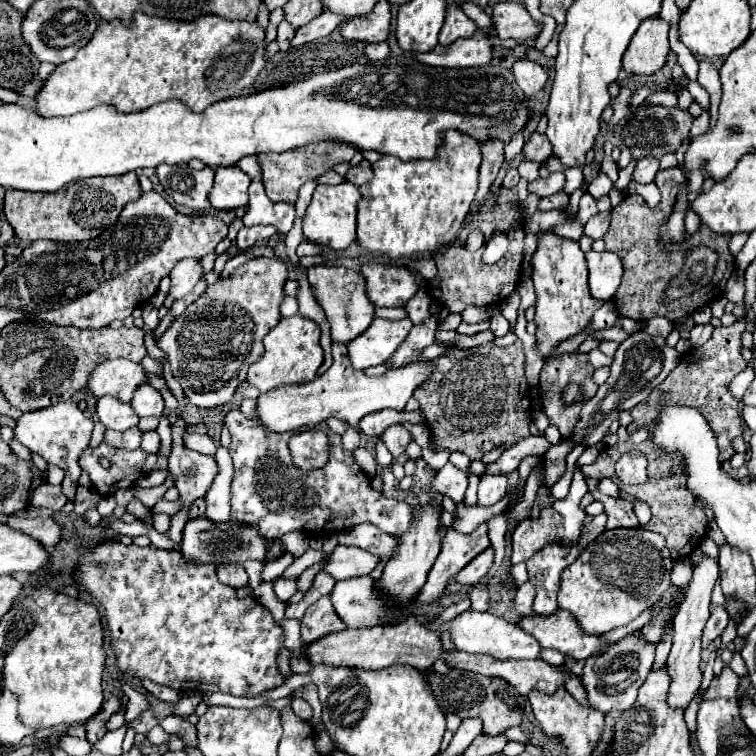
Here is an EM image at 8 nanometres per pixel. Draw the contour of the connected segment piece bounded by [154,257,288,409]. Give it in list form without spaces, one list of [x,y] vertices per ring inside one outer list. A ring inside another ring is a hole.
[[[250,259],[230,277],[208,285],[206,291],[156,337],[156,345],[168,355],[172,375],[184,389],[186,399],[202,409],[230,403],[238,385],[246,381],[248,365],[264,353],[264,335],[280,321],[280,301],[288,267],[278,259]]]

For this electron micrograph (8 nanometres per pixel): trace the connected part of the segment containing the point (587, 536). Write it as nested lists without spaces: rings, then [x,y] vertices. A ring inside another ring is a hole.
[[[606,515],[594,517],[590,525],[590,533],[584,533],[580,543],[572,549],[564,547],[562,543],[556,545],[546,545],[542,551],[532,555],[526,565],[528,565],[528,577],[536,587],[536,599],[534,599],[534,609],[538,615],[552,615],[558,609],[558,587],[560,587],[560,575],[562,571],[576,561],[576,557],[582,553],[584,545],[596,539],[604,531],[604,519]]]

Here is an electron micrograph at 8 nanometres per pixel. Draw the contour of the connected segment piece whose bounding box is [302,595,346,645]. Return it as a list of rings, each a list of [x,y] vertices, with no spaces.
[[[320,597],[302,617],[302,643],[308,645],[308,641],[316,641],[316,637],[326,637],[340,629],[346,629],[346,625],[336,615],[330,597]]]

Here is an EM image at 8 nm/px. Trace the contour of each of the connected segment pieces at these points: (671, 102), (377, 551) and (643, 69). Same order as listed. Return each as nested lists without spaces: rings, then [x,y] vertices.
[[[662,90],[649,95],[644,103],[648,103],[648,105],[663,105],[671,108],[677,105],[678,98],[673,93]]]
[[[368,523],[340,531],[338,543],[340,545],[356,545],[356,547],[372,553],[372,555],[380,555],[378,567],[370,573],[374,577],[374,581],[380,579],[386,561],[390,559],[390,555],[396,553],[396,545],[398,545],[396,537],[392,537],[392,535],[388,535],[388,533],[376,529],[374,525],[368,525]]]
[[[660,17],[642,21],[624,53],[622,67],[632,75],[656,73],[666,63],[666,57],[670,53],[668,29],[670,25]]]

